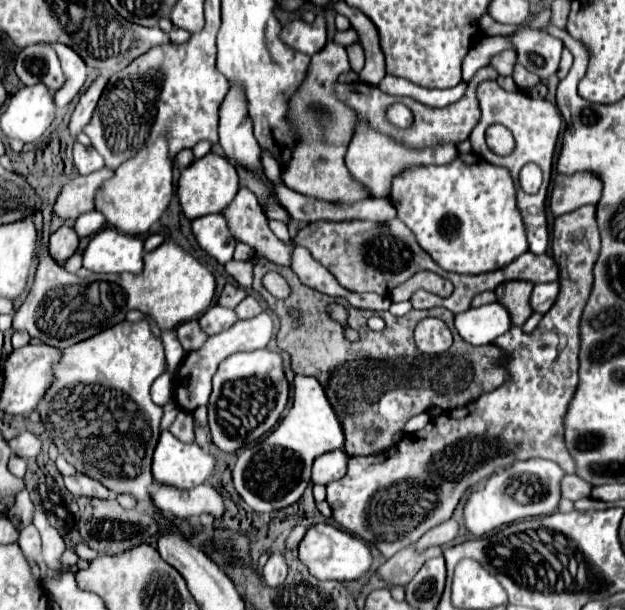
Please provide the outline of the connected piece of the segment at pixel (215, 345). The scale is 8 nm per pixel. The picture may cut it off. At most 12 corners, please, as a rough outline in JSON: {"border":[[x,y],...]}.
{"border":[[261,312],[187,354],[173,378],[181,410],[205,406],[219,364],[273,336]]}

